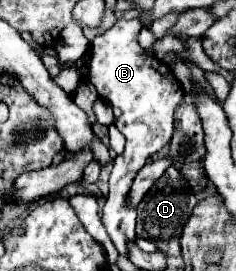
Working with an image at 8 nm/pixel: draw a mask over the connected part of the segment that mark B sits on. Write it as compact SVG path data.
M121 19L103 35L97 35L91 41L89 81L97 87L101 99L105 99L111 107L119 107L123 111L123 115L115 121L115 127L123 133L127 143L123 155L117 155L117 159L113 161L113 171L109 177L109 195L103 207L103 225L121 255L125 255L127 243L135 241L137 213L135 207L127 205L129 185L133 183L133 177L145 165L145 161L169 143L175 129L173 111L183 97L183 89L173 77L171 69L159 63L157 57L147 55L147 51L139 45L141 27L143 25L137 23L137 19Z

